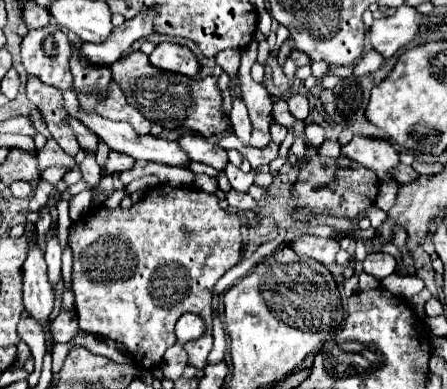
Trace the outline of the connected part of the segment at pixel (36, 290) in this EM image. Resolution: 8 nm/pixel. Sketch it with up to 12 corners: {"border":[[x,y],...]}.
{"border":[[39,245],[23,265],[23,305],[53,353],[53,289]]}

